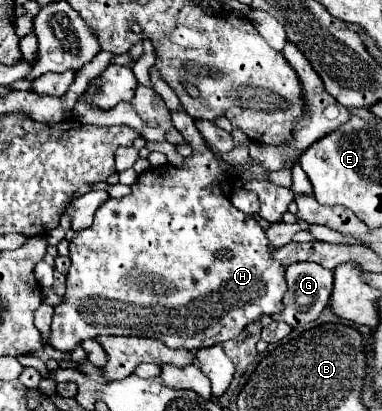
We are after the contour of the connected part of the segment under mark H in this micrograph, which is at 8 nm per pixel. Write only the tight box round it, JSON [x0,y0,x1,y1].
[50,111,286,381]

